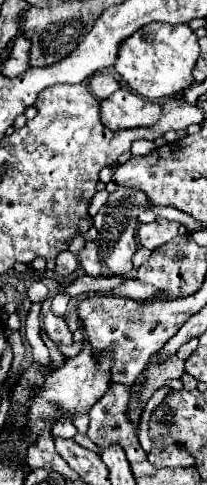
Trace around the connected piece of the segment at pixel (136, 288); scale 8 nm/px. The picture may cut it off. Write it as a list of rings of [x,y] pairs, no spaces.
[[[128,280],[120,288],[112,290],[110,294],[112,296],[128,296],[128,298],[134,298],[134,300],[148,300],[150,296],[156,296],[156,290],[150,284],[142,284],[138,280]]]

